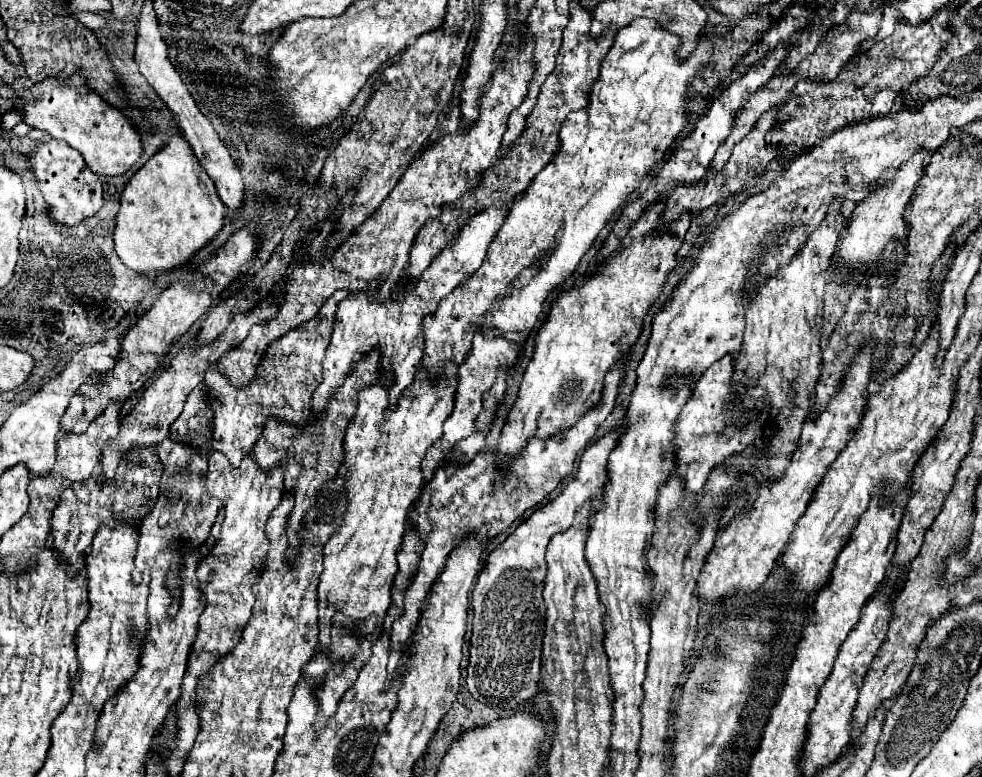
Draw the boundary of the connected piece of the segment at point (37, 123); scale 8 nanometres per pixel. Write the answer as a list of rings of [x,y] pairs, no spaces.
[[[79,73],[71,75],[65,81],[57,77],[45,79],[21,95],[23,101],[35,101],[17,109],[23,121],[35,129],[45,129],[55,139],[69,143],[83,155],[87,167],[97,175],[123,175],[143,155],[139,131],[135,131],[135,127],[119,109],[103,101],[103,97],[93,91]]]

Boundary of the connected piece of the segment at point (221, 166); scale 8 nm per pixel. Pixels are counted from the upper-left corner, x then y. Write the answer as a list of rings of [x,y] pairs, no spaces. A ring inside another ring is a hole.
[[[145,1],[143,9],[141,9],[141,15],[139,15],[139,21],[137,21],[137,31],[139,31],[139,35],[137,35],[135,63],[139,65],[139,71],[143,73],[143,77],[149,81],[149,85],[157,91],[157,95],[165,101],[165,105],[177,117],[177,123],[179,123],[179,129],[181,129],[183,137],[191,145],[193,155],[197,157],[197,161],[201,163],[205,173],[215,181],[215,187],[217,187],[217,193],[219,193],[221,201],[231,211],[241,209],[243,199],[245,199],[245,185],[243,185],[241,173],[239,173],[235,161],[231,159],[225,143],[221,141],[221,137],[213,129],[211,121],[201,113],[195,99],[191,97],[185,83],[181,81],[179,73],[175,71],[173,63],[169,61],[169,51],[167,51],[167,45],[165,45],[165,41],[163,41],[163,37],[159,33],[159,23],[157,23],[157,17],[155,17],[155,11],[153,11],[153,1]]]

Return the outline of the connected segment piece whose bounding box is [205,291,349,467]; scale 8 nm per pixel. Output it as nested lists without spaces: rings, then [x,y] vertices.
[[[347,291],[335,293],[335,297],[325,303],[321,315],[315,321],[301,325],[299,329],[287,333],[287,337],[275,341],[275,345],[271,345],[271,349],[267,351],[263,365],[259,367],[259,377],[251,381],[251,385],[243,389],[227,385],[227,379],[219,375],[215,363],[205,373],[207,397],[213,409],[213,449],[221,451],[233,467],[239,467],[241,459],[251,453],[269,417],[277,417],[301,429],[307,425],[311,417],[311,395],[321,381],[321,363],[333,333],[335,309],[337,303],[343,301],[347,295]]]

